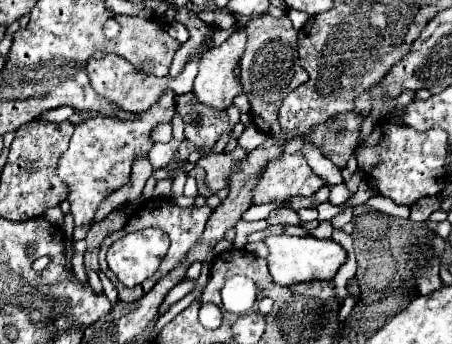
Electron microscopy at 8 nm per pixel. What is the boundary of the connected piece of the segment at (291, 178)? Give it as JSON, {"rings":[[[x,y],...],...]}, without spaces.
{"rings":[[[282,154],[262,172],[258,188],[254,190],[254,204],[286,202],[294,196],[312,196],[324,184],[326,182],[312,172],[302,154]]]}

